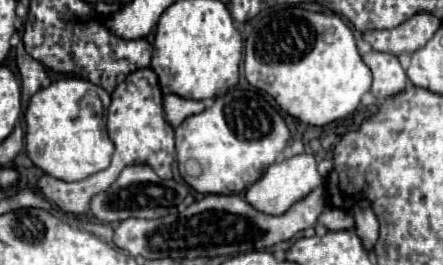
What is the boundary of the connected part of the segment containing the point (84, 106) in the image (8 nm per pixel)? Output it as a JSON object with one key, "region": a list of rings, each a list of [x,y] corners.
{"region":[[[62,78],[32,96],[24,114],[26,152],[46,174],[64,182],[78,182],[110,166],[114,144],[106,134],[104,106],[97,93],[99,87],[82,78]]]}

